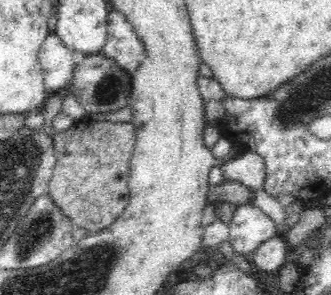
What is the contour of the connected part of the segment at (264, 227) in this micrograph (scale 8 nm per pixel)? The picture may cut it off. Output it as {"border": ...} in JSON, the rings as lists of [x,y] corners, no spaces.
{"border":[[[244,204],[237,207],[233,220],[228,224],[228,241],[231,241],[235,253],[249,255],[266,240],[277,236],[277,225],[255,205]]]}

